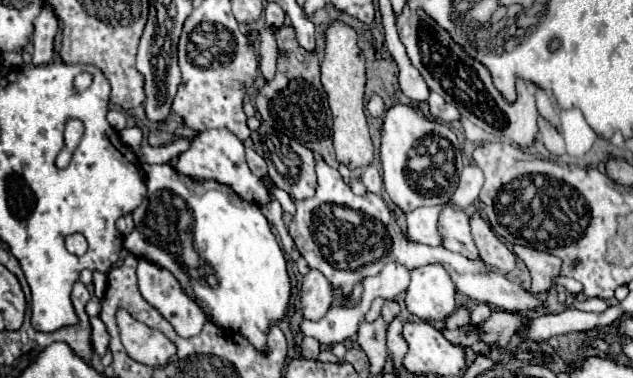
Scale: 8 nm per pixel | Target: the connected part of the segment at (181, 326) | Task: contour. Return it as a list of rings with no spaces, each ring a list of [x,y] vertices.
[[[138,259],[136,275],[138,275],[138,289],[142,297],[172,323],[172,327],[180,337],[194,337],[198,335],[198,331],[202,331],[202,325],[206,323],[204,311],[198,307],[194,299],[186,295],[186,291],[182,291],[182,285],[176,281],[176,277],[170,271],[158,267],[156,263],[150,263],[148,259]]]

